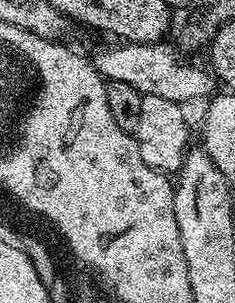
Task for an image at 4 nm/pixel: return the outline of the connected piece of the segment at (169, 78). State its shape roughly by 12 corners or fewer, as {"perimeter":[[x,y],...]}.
{"perimeter":[[167,40],[112,43],[94,57],[108,81],[189,103],[214,77]]}

